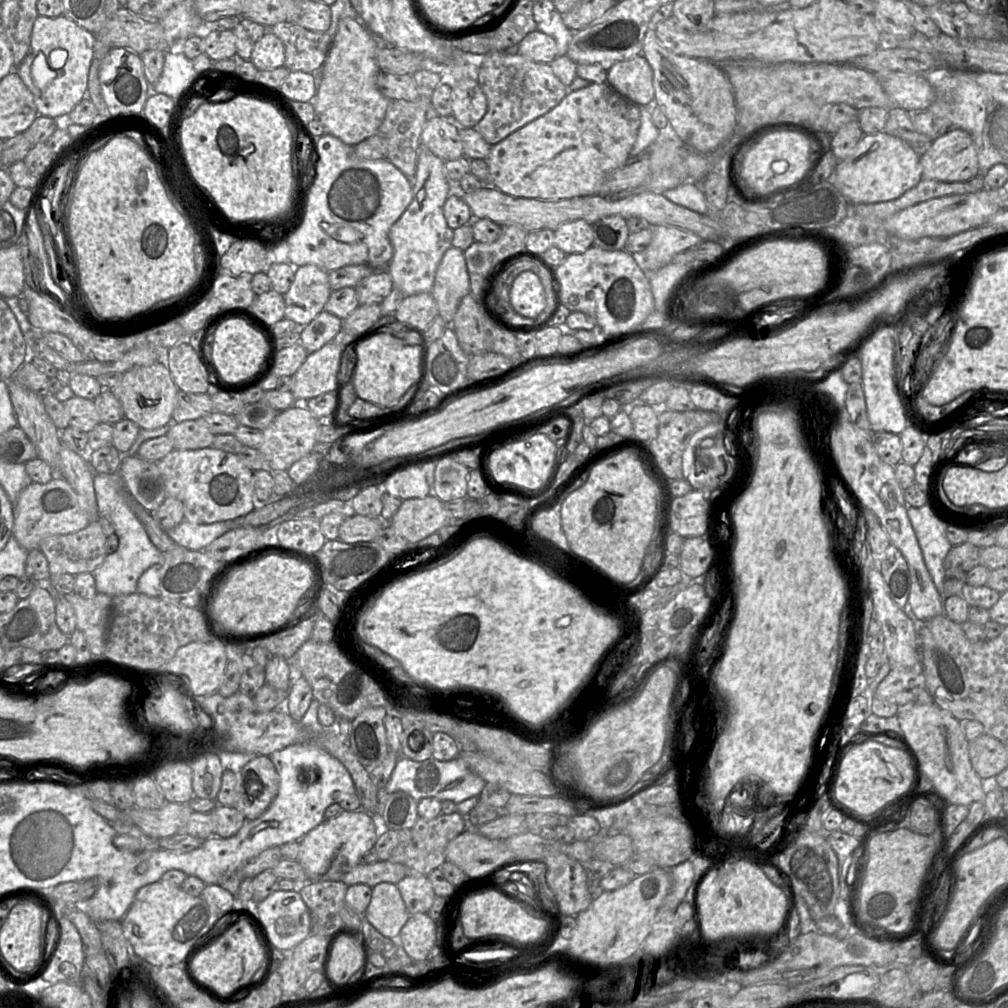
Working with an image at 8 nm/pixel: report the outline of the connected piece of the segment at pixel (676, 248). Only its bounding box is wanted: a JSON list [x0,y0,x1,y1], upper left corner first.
[632,226,702,272]

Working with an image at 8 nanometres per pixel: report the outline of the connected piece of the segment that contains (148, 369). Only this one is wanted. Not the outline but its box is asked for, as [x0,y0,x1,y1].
[111,360,178,430]

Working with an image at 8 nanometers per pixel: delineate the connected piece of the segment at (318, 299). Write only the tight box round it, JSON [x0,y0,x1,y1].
[283,264,330,327]

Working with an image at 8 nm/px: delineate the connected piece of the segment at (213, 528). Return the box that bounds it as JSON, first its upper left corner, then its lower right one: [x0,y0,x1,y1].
[165,520,241,551]

